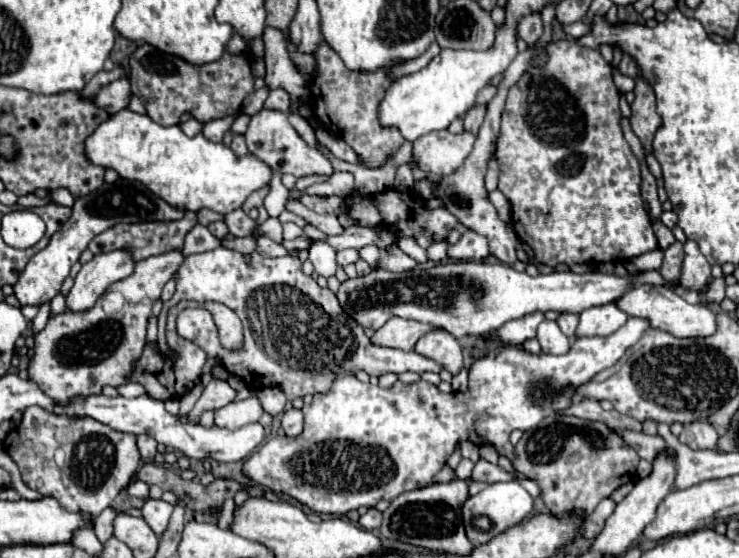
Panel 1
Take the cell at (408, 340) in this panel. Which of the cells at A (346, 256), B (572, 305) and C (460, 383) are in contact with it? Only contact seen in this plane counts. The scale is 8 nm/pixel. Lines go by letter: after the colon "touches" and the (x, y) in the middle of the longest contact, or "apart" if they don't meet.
A: apart
B: touches (407, 319)
C: apart

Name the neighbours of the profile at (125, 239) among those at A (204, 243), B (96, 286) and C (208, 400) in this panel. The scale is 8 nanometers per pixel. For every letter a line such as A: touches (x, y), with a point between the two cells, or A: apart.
A: touches (187, 234)
B: touches (119, 249)
C: apart

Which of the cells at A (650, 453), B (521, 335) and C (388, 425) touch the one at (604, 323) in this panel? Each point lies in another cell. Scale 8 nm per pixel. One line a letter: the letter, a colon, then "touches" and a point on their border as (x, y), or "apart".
A: apart
B: apart
C: touches (604, 335)

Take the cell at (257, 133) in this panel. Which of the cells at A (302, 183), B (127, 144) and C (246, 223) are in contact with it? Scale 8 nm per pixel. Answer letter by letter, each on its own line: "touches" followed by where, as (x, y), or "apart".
A: touches (313, 174)
B: touches (262, 160)
C: apart

